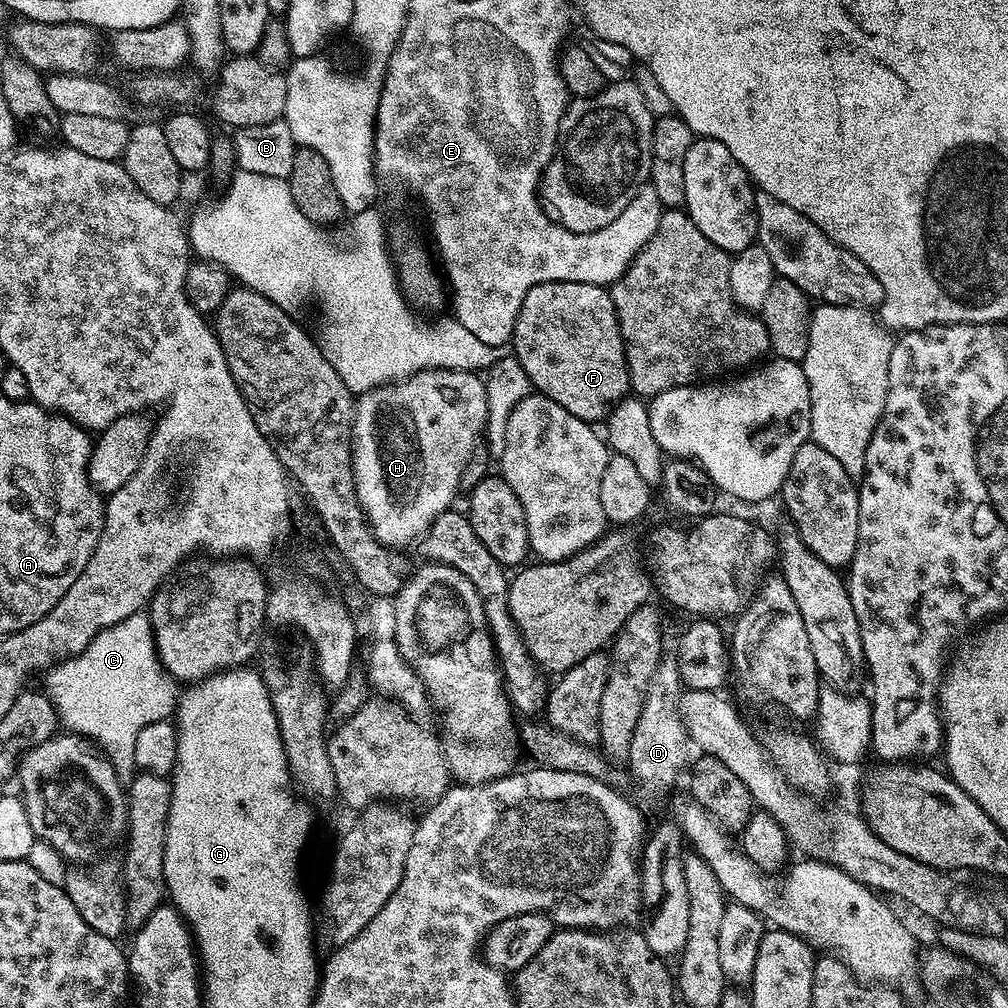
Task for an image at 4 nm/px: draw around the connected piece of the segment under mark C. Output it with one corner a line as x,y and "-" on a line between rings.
144,614
103,628
86,650
57,664
46,679
46,694
60,715
61,725
69,733
87,736
122,778
131,777
137,769
135,743
142,728
159,720
167,721
178,703
177,681
156,657
152,621

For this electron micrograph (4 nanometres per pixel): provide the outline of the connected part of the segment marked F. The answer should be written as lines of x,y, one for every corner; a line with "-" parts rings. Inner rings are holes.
555,280
534,286
518,310
514,334
510,341
516,361
526,370
529,385
539,395
548,396
558,406
570,410
589,422
603,421
619,400
629,395
628,363
618,314
614,310
611,291
599,284

